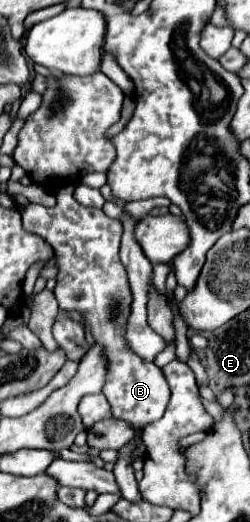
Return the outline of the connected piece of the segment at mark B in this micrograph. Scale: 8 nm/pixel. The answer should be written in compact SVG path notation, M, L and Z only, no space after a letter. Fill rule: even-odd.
M62 186L58 190L58 204L46 208L40 204L30 204L22 210L22 226L26 232L44 238L54 248L56 258L56 288L54 296L62 312L78 312L82 316L82 326L90 328L94 340L106 350L108 356L108 376L102 388L106 396L112 418L124 420L132 426L134 438L118 450L118 460L114 464L114 476L120 486L122 498L130 502L142 502L138 492L138 482L134 478L132 454L142 442L140 432L146 424L158 420L170 400L170 388L162 370L154 362L140 360L128 348L124 340L124 328L128 322L128 312L132 304L132 290L128 288L128 274L120 262L120 238L122 224L120 220L108 218L98 208L86 208L72 198L74 186Z

